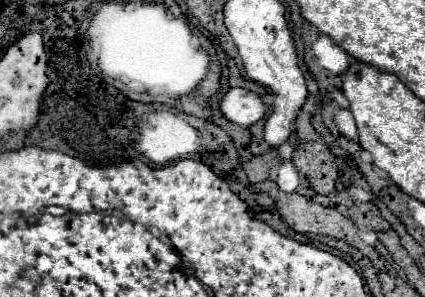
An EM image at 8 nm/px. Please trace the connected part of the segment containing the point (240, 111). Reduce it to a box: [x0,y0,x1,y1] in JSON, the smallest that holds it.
[218,88,264,126]

